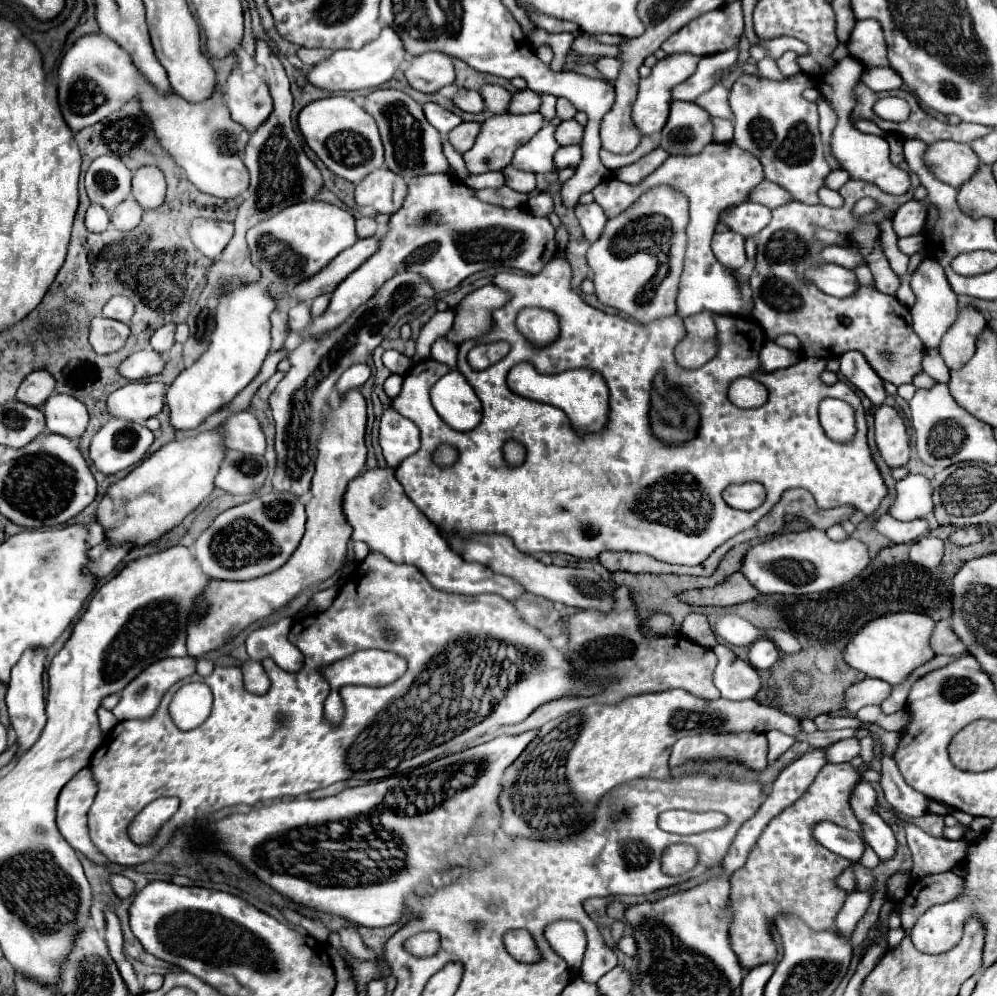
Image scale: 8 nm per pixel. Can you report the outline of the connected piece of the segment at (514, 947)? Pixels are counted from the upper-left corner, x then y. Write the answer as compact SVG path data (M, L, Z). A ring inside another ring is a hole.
M524 929L506 933L504 935L504 943L506 943L508 953L518 957L518 961L524 961L524 963L538 961L536 945L532 945L532 937L528 937L528 933L524 933Z

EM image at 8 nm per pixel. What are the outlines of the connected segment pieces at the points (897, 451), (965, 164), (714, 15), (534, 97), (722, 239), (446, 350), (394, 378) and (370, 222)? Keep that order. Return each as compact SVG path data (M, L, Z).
M886 403L876 409L876 443L884 461L896 469L910 459L910 443L898 411Z
M938 141L928 147L926 157L928 165L932 165L932 173L952 187L960 187L970 181L980 167L980 157L968 143Z
M734 1L734 3L726 3L714 11L708 11L696 19L692 19L688 25L684 25L678 33L670 35L662 49L672 55L672 53L692 53L692 55L698 55L698 57L704 57L704 55L712 55L712 53L722 53L722 51L728 51L732 47L738 47L738 41L744 33L744 23L742 23L742 5L740 1Z
M524 89L512 95L510 113L534 113L538 109L540 109L540 93L532 89Z
M732 231L716 233L712 237L712 251L716 259L728 267L728 269L740 269L746 263L746 253L744 253L744 237Z
M440 337L432 345L430 357L448 365L448 367L454 367L456 365L456 353L458 353L458 347L452 341L448 341L446 337Z
M390 375L386 381L384 381L384 391L390 399L394 399L398 393L400 393L400 387L402 387L402 377L400 375Z
M360 217L356 221L356 235L358 235L358 239L376 235L376 221L374 221L374 217Z

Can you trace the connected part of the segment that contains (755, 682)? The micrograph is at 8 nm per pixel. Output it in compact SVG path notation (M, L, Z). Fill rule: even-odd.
M716 645L718 667L714 673L714 683L724 699L744 701L754 699L760 691L760 677L758 671L736 657L726 645Z

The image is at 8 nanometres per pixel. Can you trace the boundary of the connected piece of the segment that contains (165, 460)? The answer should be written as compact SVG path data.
M206 431L198 437L170 441L136 465L124 479L110 485L94 513L94 519L104 529L108 545L130 545L132 549L144 547L180 525L186 515L190 515L212 493L220 457L224 457L220 437L216 437L216 431Z

